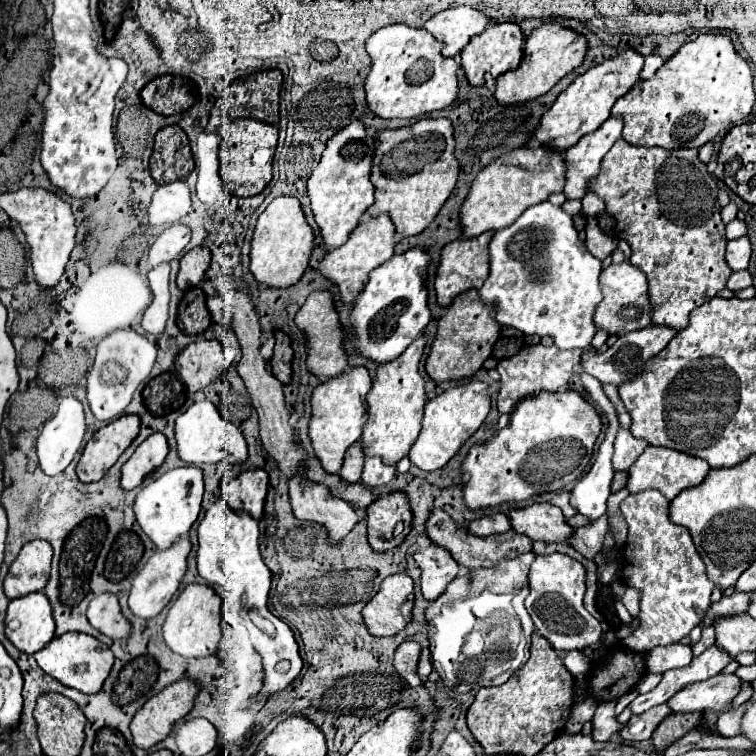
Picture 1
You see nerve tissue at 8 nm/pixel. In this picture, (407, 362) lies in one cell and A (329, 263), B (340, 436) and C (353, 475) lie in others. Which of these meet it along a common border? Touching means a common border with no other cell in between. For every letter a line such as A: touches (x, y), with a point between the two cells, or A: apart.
A: apart
B: touches (367, 409)
C: touches (363, 447)

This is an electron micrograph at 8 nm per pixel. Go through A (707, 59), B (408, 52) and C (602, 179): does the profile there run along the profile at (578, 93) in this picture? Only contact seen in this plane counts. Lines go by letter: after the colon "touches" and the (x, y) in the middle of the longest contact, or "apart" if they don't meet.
A: touches (623, 95)
B: apart
C: apart

